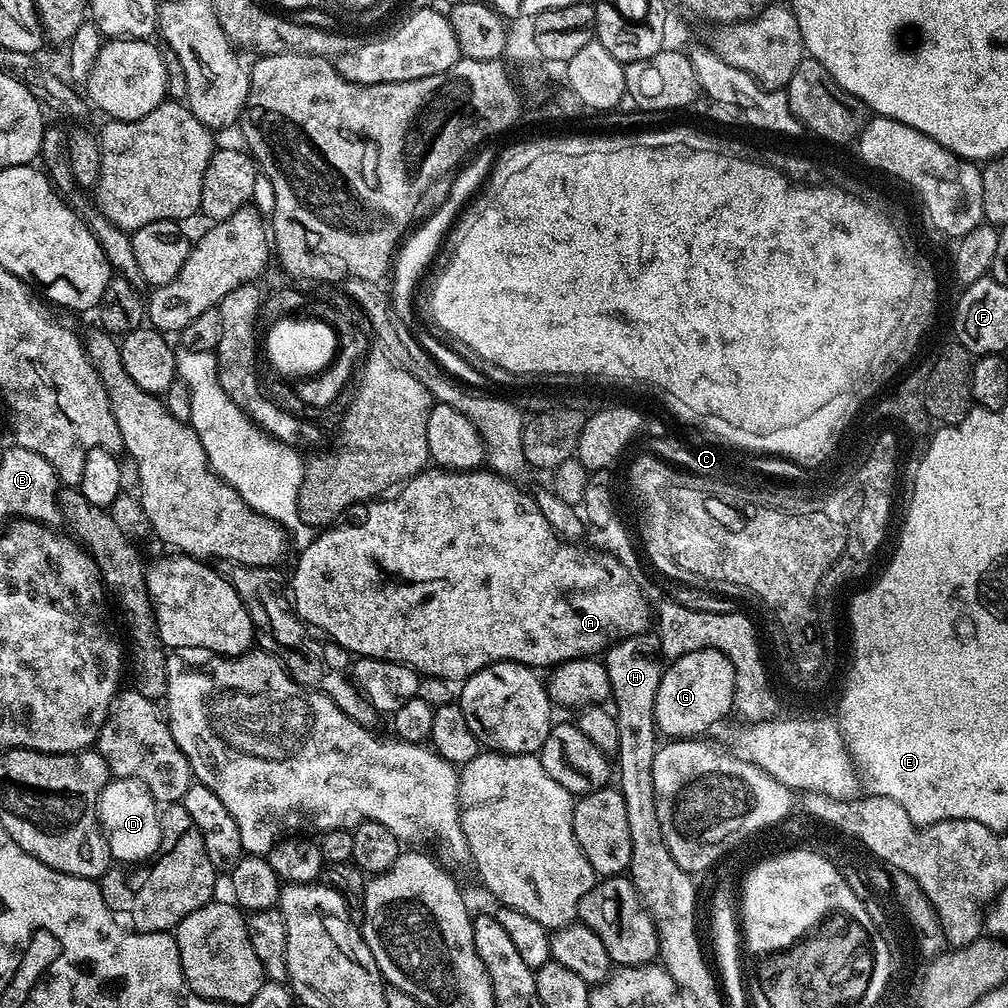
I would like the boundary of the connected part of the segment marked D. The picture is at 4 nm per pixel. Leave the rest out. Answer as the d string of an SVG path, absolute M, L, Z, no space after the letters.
M111 779L100 792L97 816L117 863L143 863L155 855L161 840L161 815L156 800L146 786L134 779Z

